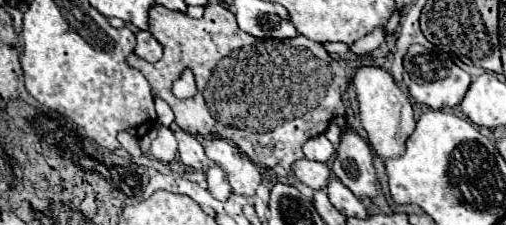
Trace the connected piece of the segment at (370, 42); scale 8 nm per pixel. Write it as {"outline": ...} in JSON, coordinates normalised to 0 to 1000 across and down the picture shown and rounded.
{"outline":[[[741,129],[737,147],[729,147],[729,156],[721,156],[721,164],[713,164],[709,182],[702,182],[698,200],[694,200],[694,227],[702,236],[702,244],[725,244],[725,236],[733,236],[737,218],[745,218],[753,191],[761,191],[761,147],[757,147],[757,129]]]}

